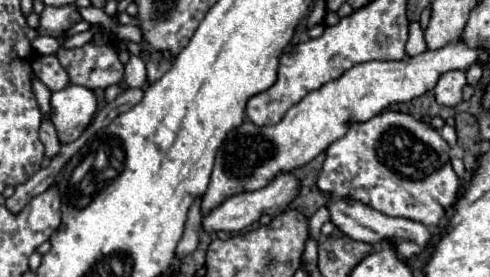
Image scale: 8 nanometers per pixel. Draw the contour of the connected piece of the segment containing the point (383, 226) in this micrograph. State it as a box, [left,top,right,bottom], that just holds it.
[327,197,431,257]

